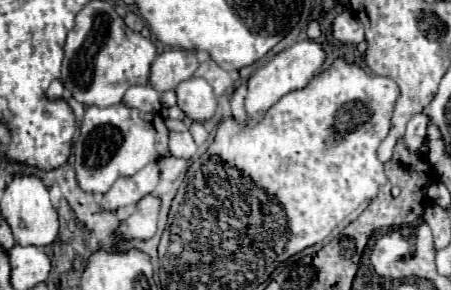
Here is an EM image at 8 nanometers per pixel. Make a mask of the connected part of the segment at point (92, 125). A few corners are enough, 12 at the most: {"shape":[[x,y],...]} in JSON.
{"shape":[[123,101],[89,107],[81,189],[107,193],[169,155],[169,129]]}

